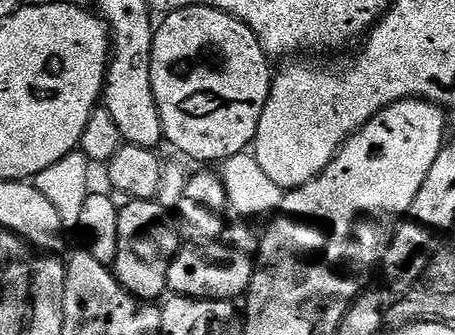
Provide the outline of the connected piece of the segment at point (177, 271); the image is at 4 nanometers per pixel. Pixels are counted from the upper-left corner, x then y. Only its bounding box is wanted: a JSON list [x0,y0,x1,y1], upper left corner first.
[167,225,253,301]

